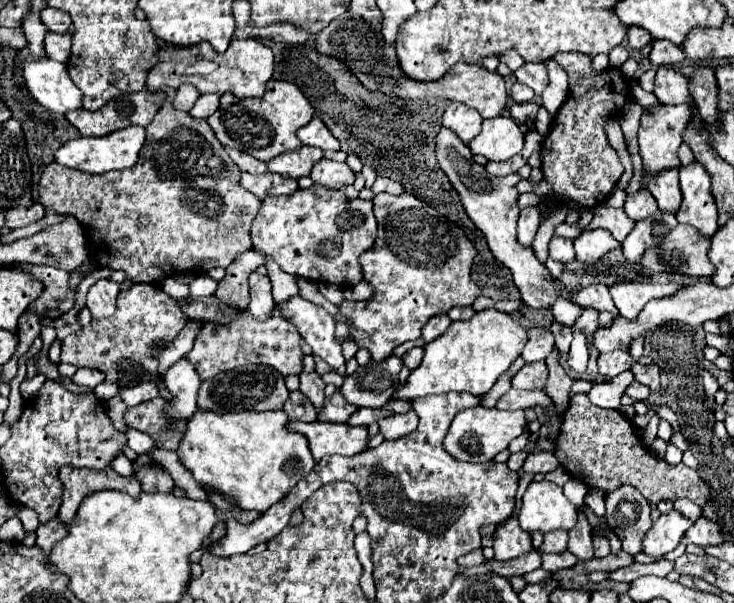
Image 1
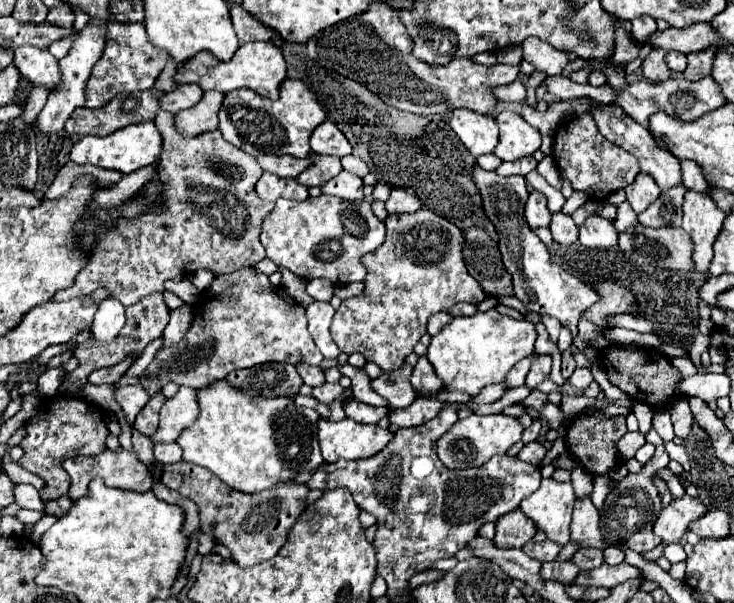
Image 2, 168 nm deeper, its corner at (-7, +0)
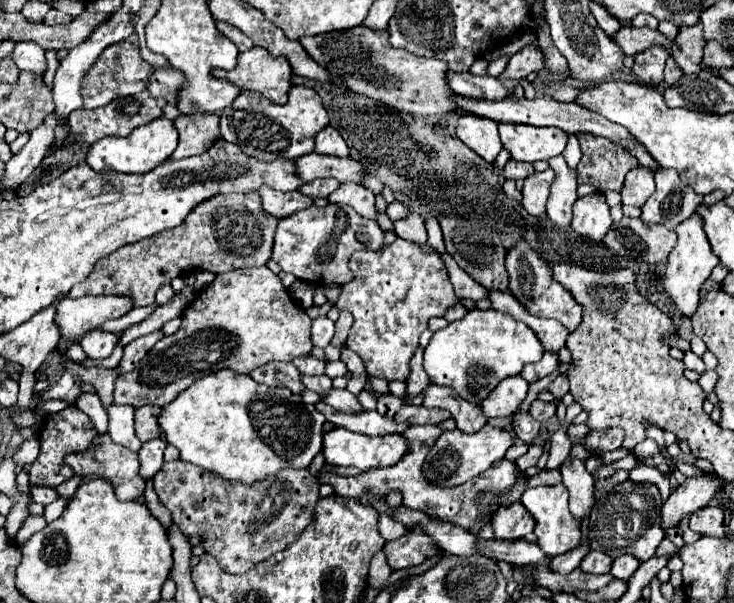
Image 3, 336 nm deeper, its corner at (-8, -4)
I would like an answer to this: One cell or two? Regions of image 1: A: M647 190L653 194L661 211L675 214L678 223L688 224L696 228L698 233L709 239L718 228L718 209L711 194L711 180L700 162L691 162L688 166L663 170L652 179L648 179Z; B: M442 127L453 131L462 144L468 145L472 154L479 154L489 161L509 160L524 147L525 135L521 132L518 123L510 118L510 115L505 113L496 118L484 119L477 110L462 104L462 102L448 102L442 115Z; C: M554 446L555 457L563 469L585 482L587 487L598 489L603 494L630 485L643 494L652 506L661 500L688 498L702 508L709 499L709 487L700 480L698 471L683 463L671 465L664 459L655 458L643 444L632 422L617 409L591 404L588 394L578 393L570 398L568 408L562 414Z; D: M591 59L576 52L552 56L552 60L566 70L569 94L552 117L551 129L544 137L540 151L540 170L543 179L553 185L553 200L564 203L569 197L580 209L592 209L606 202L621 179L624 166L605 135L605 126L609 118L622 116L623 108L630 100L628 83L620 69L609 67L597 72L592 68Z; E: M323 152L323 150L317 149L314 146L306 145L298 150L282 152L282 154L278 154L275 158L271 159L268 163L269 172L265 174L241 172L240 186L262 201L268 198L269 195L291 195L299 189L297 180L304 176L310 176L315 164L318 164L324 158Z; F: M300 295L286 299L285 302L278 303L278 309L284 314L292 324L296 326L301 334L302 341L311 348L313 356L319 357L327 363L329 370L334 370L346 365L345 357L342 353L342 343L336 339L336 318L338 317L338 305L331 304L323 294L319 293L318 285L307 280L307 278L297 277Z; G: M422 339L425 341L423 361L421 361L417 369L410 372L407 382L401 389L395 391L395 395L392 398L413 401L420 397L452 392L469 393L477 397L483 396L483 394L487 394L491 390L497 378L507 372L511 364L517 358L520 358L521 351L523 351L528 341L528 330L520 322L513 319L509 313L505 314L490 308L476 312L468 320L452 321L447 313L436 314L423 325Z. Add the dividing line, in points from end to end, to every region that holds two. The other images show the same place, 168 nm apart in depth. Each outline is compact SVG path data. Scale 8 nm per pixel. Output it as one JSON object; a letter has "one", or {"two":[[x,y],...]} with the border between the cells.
{"A":{"two":[[679,168],[681,199],[676,213]]},"B":{"two":[[483,118],[479,133],[467,144]]},"C":"one","D":"one","E":{"two":[[269,171],[278,173],[283,177],[293,178],[296,181]]},"F":{"two":[[300,294],[302,297],[320,305],[335,319]]},"G":{"two":[[451,320],[442,333],[425,343]]}}

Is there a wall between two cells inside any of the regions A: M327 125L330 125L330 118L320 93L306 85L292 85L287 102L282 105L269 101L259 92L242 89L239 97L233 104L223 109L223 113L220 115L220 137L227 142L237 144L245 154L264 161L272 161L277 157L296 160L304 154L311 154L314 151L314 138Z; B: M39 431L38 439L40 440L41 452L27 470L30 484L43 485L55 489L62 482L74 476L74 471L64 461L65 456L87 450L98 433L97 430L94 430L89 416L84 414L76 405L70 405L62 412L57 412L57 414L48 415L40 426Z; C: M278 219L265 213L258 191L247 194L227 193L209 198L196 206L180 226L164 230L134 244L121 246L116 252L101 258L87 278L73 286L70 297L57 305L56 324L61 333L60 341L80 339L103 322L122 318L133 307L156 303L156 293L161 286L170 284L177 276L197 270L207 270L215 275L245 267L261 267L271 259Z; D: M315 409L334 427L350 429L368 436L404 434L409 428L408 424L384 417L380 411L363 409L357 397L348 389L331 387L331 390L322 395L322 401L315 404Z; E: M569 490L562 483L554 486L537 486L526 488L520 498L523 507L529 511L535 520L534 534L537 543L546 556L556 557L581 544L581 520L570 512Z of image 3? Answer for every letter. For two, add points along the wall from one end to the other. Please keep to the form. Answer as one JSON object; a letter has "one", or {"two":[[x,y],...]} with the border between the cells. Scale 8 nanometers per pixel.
{"A":"one","B":"one","C":{"two":[[70,297],[87,294],[123,294],[128,295],[133,300],[135,306]]},"D":{"two":[[321,401],[340,411],[357,413],[363,409]]},"E":"one"}

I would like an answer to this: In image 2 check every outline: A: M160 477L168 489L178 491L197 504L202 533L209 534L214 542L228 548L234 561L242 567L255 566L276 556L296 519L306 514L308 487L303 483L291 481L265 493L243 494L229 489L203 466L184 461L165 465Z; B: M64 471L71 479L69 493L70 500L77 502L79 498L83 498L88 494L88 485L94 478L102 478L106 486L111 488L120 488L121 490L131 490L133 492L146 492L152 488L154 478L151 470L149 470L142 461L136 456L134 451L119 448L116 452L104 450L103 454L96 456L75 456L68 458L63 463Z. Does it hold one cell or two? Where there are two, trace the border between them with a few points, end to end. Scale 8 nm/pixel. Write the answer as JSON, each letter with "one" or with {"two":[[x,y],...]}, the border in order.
{"A":"one","B":"one"}

